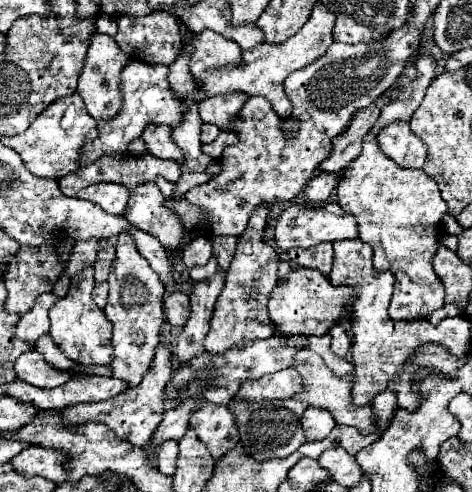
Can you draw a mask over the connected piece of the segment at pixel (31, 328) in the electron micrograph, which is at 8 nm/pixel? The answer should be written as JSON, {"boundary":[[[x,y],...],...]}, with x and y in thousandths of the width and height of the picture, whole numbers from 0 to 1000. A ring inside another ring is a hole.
{"boundary":[[[93,596],[85,600],[85,608],[76,608],[72,624],[47,640],[47,648],[38,652],[34,665],[34,685],[42,685],[47,693],[72,697],[85,681],[106,673],[106,648],[102,648],[102,632],[106,624],[119,616],[119,604],[110,596]]]}

